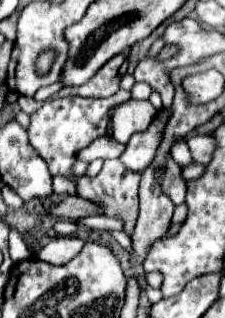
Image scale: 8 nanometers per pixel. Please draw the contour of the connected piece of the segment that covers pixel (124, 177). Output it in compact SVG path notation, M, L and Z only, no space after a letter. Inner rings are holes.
M106 161L100 175L96 177L76 177L78 195L98 201L98 205L106 209L108 217L122 219L126 235L130 235L130 229L138 217L138 183L140 173L128 171L118 161Z

